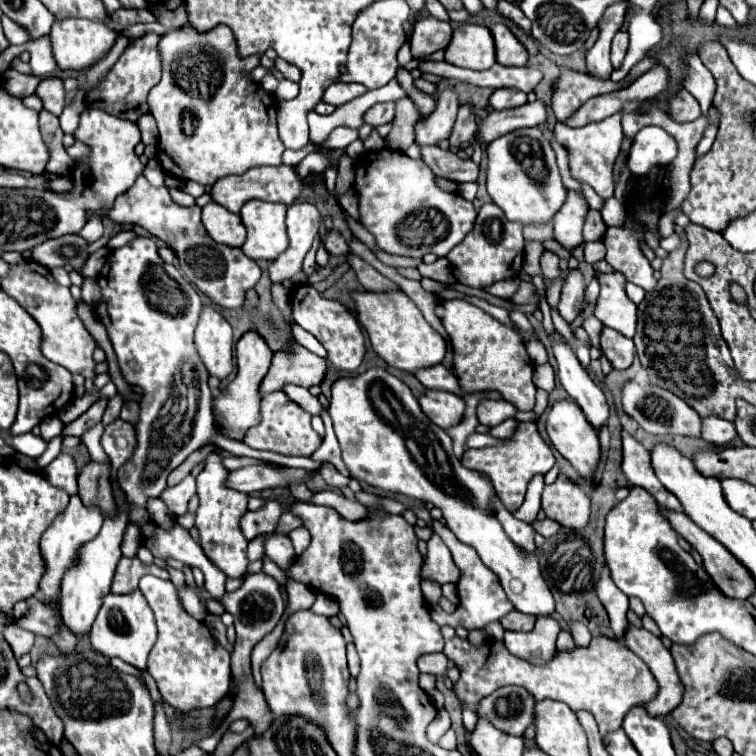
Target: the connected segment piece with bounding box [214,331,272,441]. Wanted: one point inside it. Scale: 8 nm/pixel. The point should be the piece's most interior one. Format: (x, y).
(237, 408)

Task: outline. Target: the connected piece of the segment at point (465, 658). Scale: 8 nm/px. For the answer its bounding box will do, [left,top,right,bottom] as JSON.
[442,627,658,735]

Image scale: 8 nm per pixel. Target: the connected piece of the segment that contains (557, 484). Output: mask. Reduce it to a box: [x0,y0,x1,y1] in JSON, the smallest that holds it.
[542,475,590,529]

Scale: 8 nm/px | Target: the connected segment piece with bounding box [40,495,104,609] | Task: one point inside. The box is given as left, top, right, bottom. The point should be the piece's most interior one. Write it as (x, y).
(78, 523)

